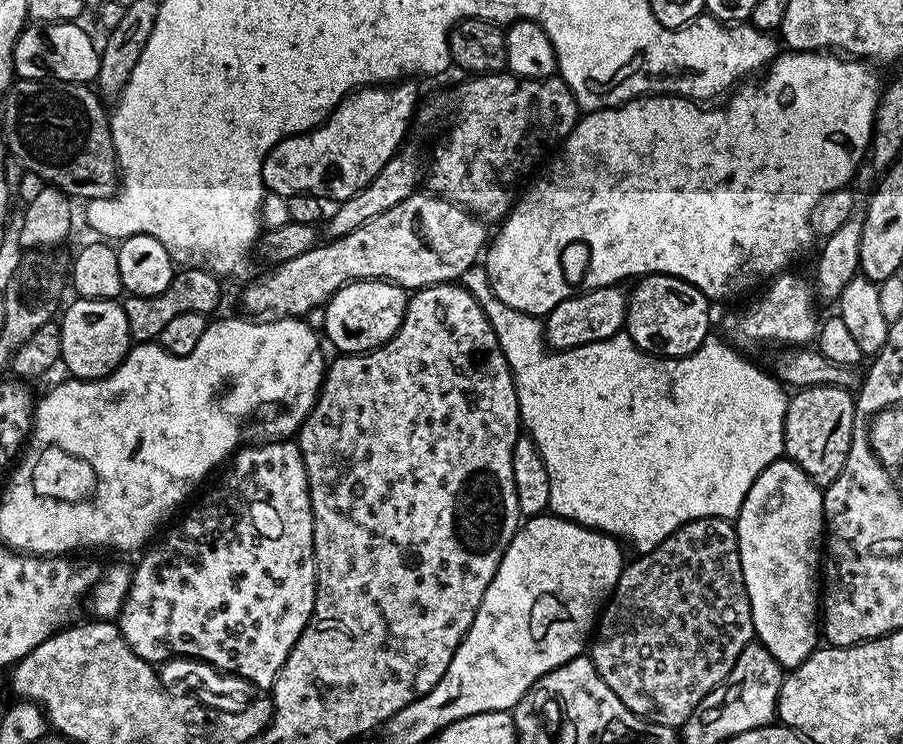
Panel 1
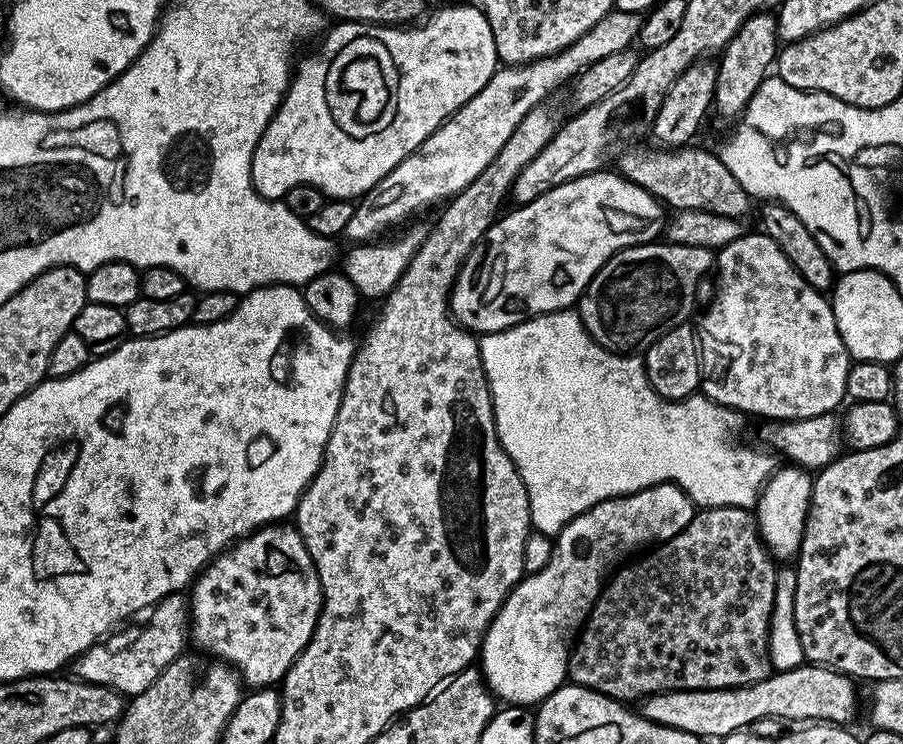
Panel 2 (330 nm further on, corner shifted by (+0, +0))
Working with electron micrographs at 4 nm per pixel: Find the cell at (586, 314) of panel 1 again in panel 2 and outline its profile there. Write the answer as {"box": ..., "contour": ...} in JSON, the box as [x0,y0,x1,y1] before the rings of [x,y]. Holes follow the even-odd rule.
{"box":[578,242,713,354],"contour":[[[667,242],[624,248],[610,257],[586,286],[578,301],[580,320],[602,347],[621,354],[635,353],[674,326],[689,323],[700,279],[713,268],[711,248]]]}

